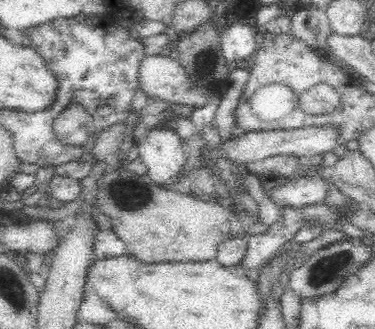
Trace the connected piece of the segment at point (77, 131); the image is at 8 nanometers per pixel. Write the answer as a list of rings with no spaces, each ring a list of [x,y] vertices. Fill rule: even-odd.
[[[69,106],[55,120],[55,134],[67,146],[83,146],[93,138],[93,118],[81,106]]]

